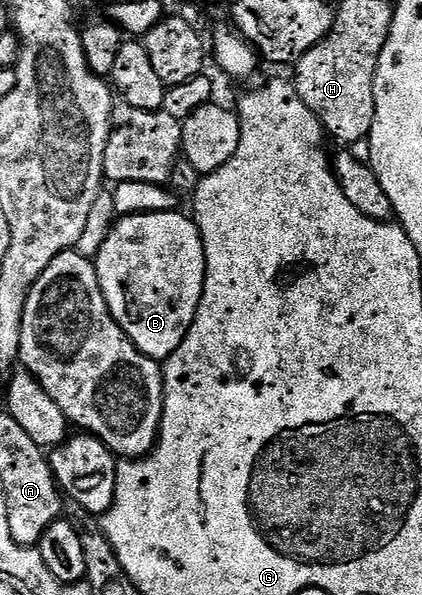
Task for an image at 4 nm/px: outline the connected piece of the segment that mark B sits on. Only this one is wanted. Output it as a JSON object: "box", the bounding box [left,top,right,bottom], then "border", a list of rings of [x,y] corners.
{"box":[94,210,206,361],"border":[[[179,210],[159,211],[158,213],[150,213],[149,215],[125,215],[117,218],[115,220],[117,223],[113,225],[112,232],[105,237],[104,244],[100,247],[100,252],[94,255],[94,266],[96,269],[95,279],[100,282],[100,292],[104,295],[108,312],[112,314],[116,324],[126,333],[128,340],[131,341],[143,355],[157,361],[169,359],[178,349],[178,345],[182,345],[182,341],[186,337],[186,333],[198,313],[198,305],[204,292],[204,271],[206,269],[204,242],[200,236],[200,231],[196,228],[195,218],[188,216],[187,219],[186,216],[180,214],[181,212]]]}

